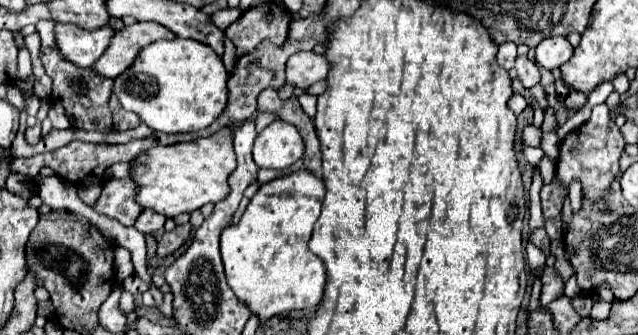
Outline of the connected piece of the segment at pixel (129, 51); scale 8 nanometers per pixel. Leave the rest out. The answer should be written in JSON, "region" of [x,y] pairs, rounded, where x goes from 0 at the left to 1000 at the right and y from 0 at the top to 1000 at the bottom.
{"region":[[[213,66],[194,78],[179,96],[172,137],[157,167],[157,179],[150,179],[144,209],[154,215],[157,227],[182,233],[188,215],[194,215],[194,203],[201,203],[201,191],[207,191],[219,143],[245,119],[270,119],[270,113],[273,113],[270,96],[263,96],[263,84],[251,84],[251,72]]]}

